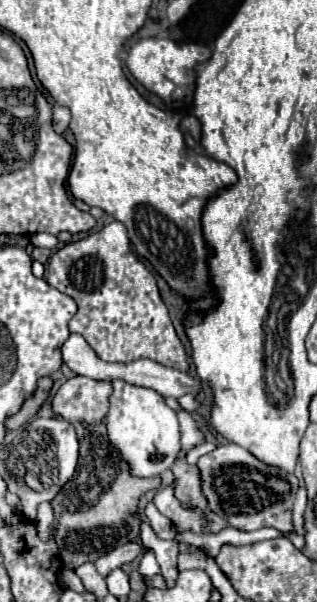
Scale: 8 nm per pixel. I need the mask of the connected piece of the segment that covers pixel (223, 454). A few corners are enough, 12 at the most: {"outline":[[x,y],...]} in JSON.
{"outline":[[238,444],[198,460],[210,510],[246,532],[292,526],[294,474]]}

